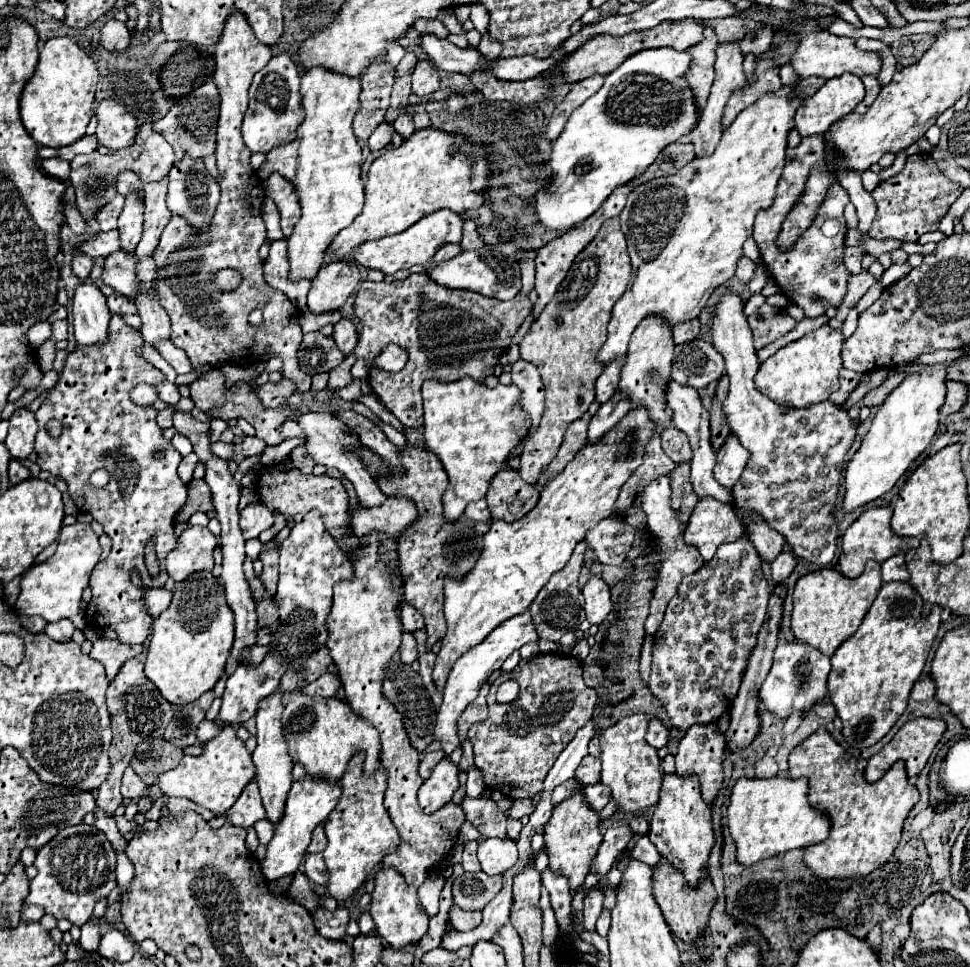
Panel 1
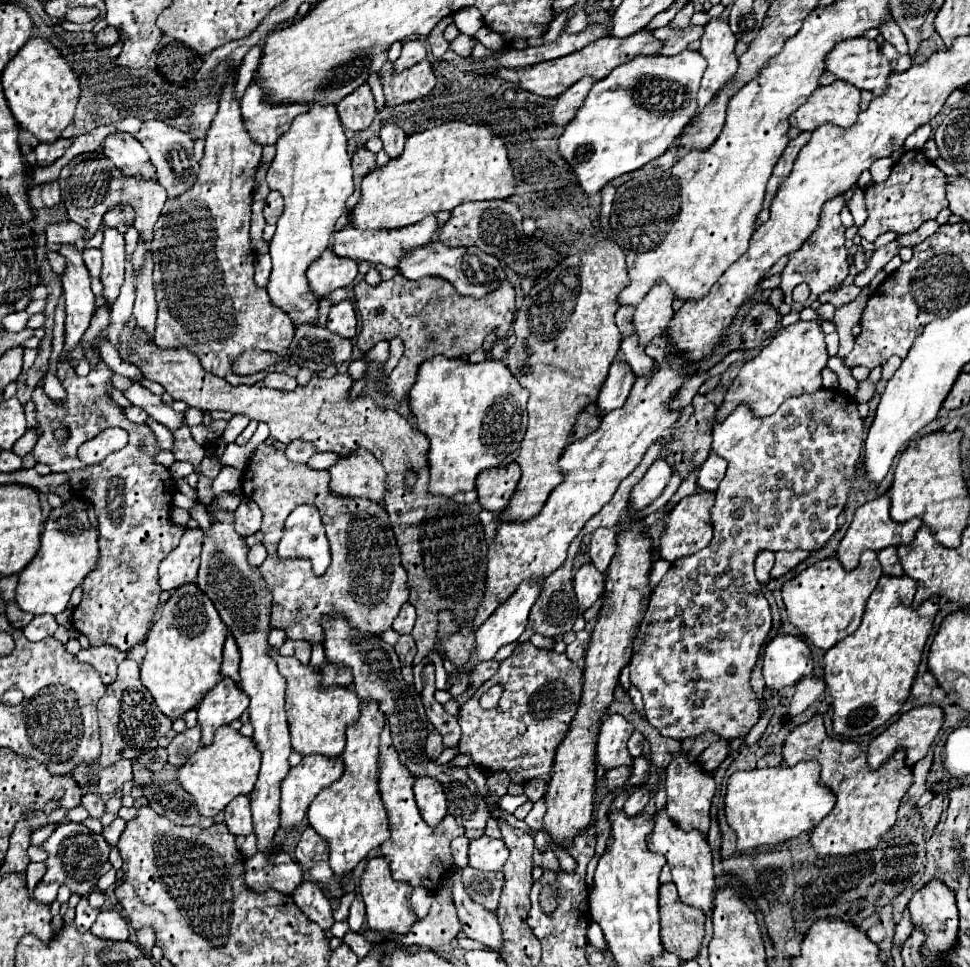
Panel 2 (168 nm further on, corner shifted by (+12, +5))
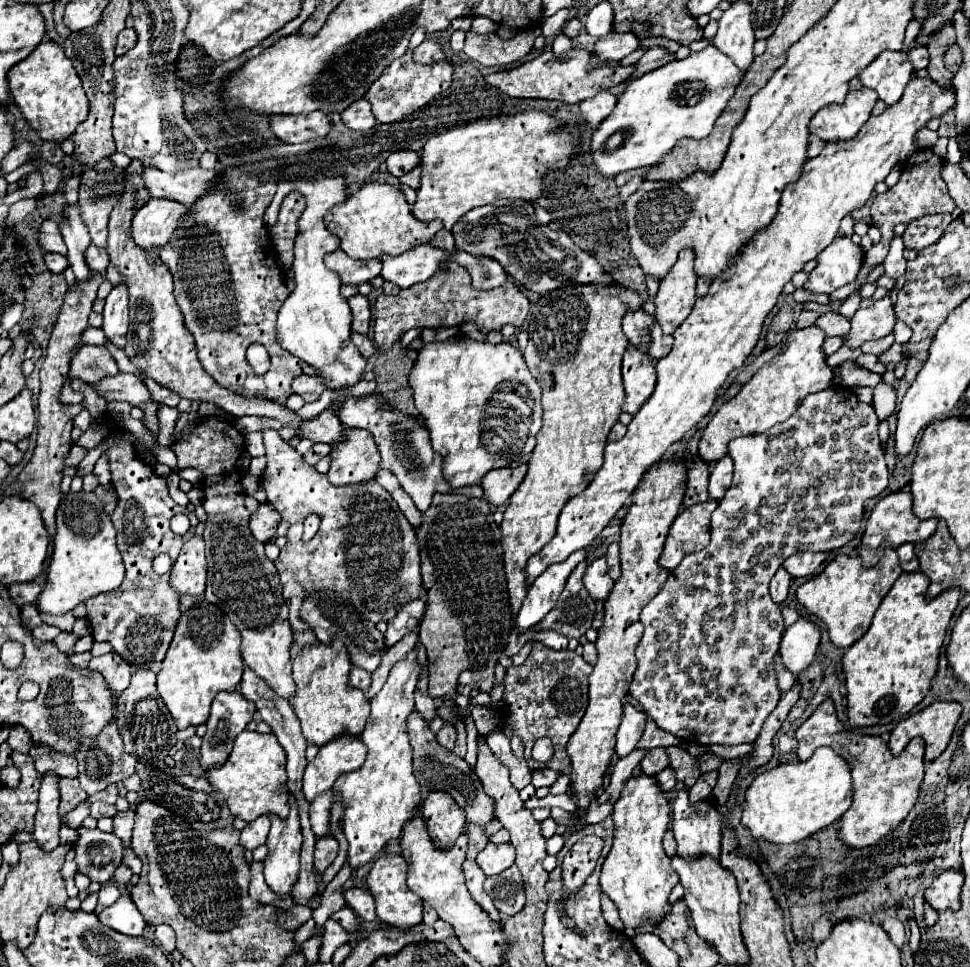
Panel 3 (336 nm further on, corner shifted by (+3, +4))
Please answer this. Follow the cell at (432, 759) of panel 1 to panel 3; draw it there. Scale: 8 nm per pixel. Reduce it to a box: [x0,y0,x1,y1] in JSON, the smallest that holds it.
[436,723,456,749]

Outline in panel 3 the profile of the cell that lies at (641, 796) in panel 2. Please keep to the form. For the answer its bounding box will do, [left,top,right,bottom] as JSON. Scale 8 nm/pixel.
[656,767,678,791]

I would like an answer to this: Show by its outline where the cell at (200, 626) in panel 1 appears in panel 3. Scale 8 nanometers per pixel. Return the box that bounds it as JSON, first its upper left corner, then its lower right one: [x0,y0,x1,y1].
[156,601,242,729]

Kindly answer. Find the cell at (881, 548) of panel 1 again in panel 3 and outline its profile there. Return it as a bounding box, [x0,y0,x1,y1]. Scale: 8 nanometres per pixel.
[858,491,936,567]

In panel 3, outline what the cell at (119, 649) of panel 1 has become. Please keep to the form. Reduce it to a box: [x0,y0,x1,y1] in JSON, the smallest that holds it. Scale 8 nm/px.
[88,651,132,693]

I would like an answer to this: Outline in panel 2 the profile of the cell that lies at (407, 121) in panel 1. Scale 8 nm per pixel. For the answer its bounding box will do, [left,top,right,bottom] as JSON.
[379,124,405,158]

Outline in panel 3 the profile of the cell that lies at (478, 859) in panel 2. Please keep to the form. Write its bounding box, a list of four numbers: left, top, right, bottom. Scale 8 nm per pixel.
[476,843,516,877]

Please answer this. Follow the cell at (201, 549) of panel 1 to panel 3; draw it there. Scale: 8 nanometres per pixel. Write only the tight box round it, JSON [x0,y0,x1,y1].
[170,535,206,595]

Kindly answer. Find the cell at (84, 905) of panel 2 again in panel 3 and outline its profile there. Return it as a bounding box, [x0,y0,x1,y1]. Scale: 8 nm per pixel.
[94,883,120,915]

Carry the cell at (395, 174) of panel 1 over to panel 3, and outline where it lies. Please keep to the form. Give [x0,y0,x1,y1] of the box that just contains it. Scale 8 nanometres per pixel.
[412,111,580,229]

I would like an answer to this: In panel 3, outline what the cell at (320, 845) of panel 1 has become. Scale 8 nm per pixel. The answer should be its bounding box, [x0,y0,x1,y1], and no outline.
[314,835,338,875]

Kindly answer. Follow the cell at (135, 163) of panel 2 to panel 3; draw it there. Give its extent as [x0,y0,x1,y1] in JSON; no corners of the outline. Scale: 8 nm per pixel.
[140,165,216,205]

